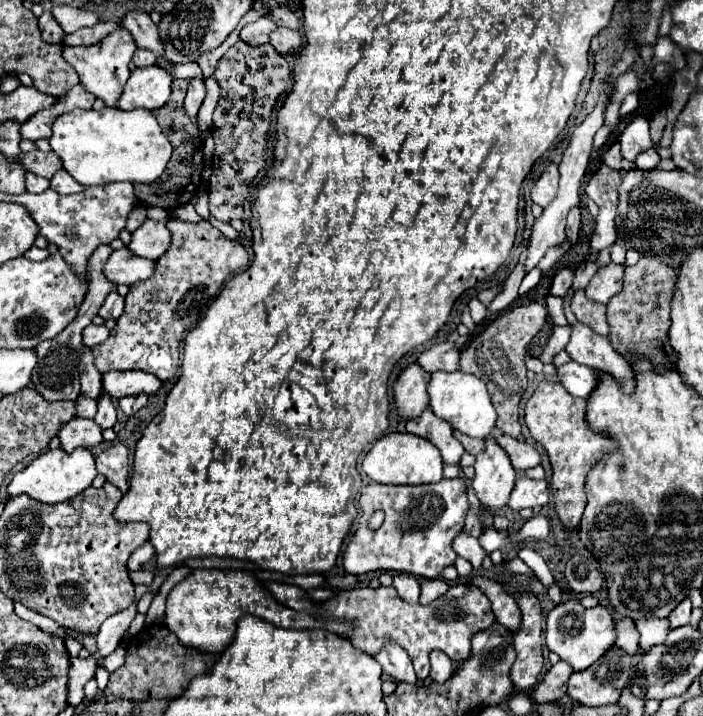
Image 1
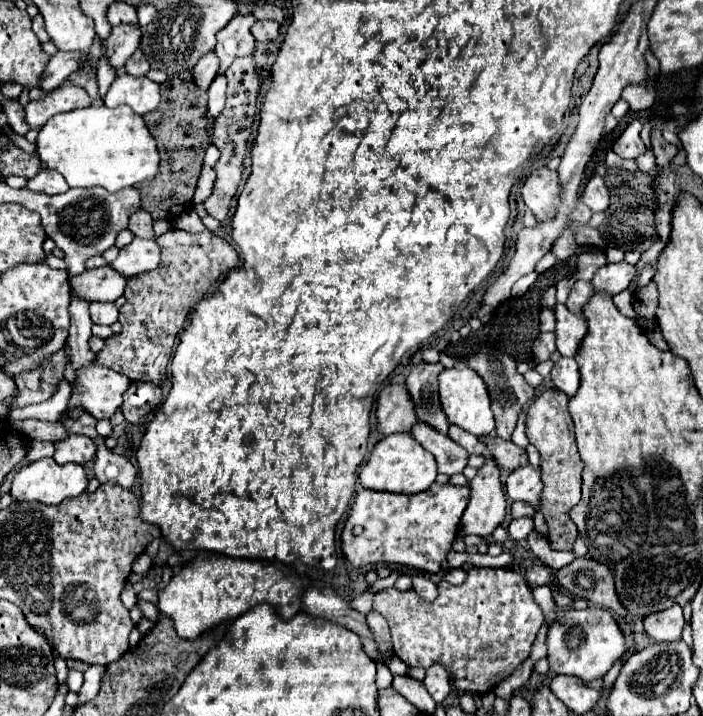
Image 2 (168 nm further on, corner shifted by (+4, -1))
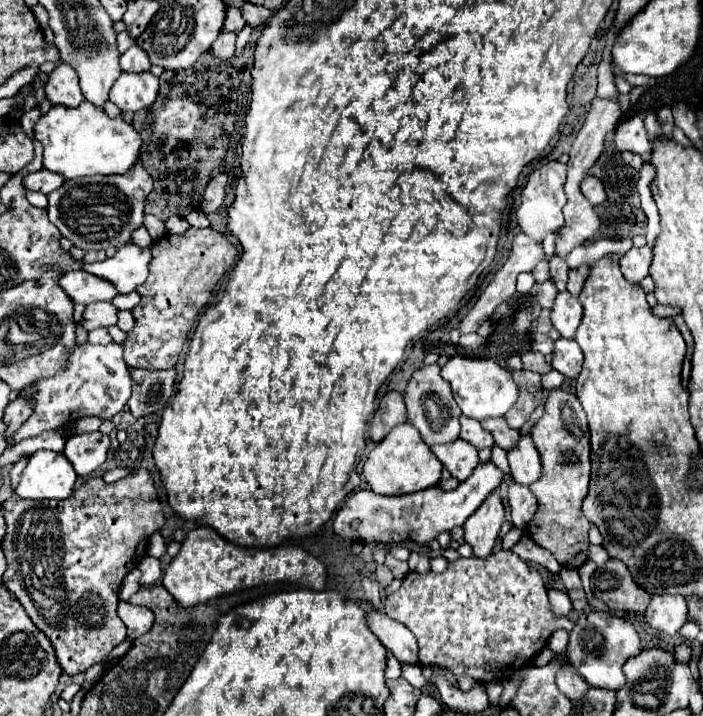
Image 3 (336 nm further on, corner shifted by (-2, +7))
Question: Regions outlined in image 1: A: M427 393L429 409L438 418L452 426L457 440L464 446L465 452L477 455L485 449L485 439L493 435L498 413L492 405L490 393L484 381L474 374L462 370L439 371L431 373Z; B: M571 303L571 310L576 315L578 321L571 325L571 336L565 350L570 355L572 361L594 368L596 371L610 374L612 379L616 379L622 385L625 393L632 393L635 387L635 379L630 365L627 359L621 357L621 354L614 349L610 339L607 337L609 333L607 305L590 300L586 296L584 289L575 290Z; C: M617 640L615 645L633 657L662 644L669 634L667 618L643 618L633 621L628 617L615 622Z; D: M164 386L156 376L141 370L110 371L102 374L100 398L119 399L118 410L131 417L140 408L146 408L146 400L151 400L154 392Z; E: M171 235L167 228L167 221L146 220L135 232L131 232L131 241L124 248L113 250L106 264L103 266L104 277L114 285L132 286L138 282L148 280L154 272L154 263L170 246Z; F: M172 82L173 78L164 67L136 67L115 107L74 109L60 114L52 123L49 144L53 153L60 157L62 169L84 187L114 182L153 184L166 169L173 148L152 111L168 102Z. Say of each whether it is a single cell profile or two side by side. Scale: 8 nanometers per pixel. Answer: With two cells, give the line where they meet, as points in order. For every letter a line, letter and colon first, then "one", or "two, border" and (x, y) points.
A: two, border (454, 431), (458, 430), (469, 436), (484, 439)
B: two, border (577, 322), (580, 321), (588, 325), (596, 333), (606, 336)
C: two, border (635, 621), (634, 624), (638, 632), (639, 653)
D: two, border (150, 397), (146, 393), (140, 392), (133, 395), (125, 395), (119, 399)
E: two, border (127, 246), (127, 249), (132, 254), (145, 257), (153, 263)
F: two, border (115, 107), (120, 109), (142, 107), (151, 111)

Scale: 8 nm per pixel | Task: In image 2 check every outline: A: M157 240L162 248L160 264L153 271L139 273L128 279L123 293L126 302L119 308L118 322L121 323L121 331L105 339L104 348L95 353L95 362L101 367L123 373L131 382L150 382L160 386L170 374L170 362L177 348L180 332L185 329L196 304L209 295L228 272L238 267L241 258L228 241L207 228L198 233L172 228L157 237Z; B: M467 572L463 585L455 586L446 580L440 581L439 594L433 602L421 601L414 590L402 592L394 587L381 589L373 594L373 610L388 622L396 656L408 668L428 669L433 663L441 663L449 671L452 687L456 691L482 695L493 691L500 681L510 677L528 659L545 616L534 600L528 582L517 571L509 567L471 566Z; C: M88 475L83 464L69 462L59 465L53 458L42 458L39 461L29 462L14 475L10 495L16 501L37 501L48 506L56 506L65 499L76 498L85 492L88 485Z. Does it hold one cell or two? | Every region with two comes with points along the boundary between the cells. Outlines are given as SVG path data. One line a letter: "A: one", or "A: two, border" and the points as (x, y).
A: one
B: one
C: one

